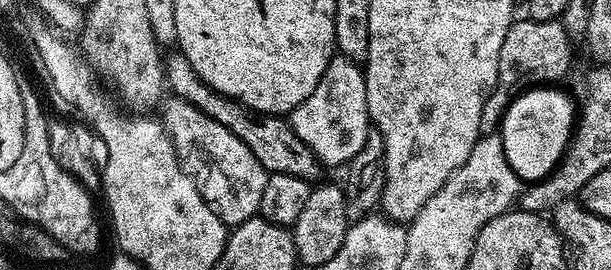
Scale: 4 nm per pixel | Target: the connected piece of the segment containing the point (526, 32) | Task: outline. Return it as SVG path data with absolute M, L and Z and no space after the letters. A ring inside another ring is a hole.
M529 18L515 19L508 34L504 34L504 46L500 46L498 85L484 102L484 110L480 114L480 133L490 134L499 127L506 107L520 90L530 85L550 86L558 82L556 80L570 68L570 44L572 37L558 20L540 22Z

